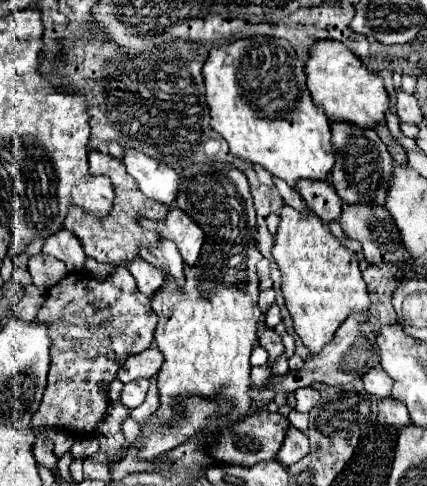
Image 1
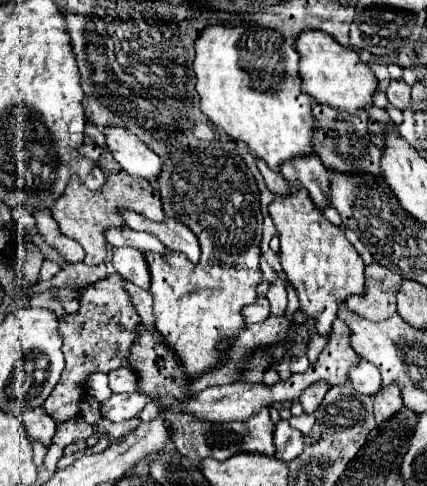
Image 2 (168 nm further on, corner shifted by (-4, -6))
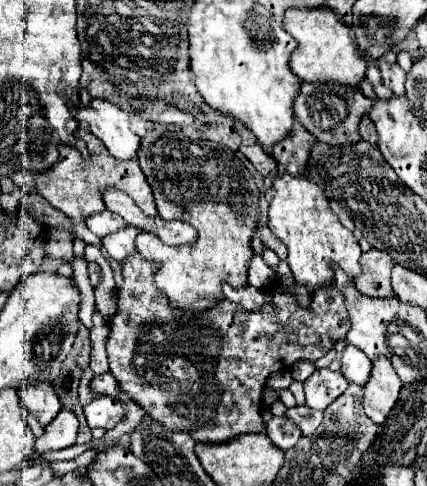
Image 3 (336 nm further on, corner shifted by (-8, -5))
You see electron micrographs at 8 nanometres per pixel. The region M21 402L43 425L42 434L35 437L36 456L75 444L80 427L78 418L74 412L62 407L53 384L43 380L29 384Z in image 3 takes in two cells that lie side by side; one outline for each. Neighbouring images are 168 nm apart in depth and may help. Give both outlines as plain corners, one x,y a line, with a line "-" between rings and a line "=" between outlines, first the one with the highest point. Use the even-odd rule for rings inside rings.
37,380
25,388
21,402
25,410
37,417
43,426
49,426
58,412
63,409
53,384
47,384
43,380
=
63,408
49,426
43,426
43,432
35,437
35,454
41,457
50,450
65,449
74,445
79,433
79,421
76,414

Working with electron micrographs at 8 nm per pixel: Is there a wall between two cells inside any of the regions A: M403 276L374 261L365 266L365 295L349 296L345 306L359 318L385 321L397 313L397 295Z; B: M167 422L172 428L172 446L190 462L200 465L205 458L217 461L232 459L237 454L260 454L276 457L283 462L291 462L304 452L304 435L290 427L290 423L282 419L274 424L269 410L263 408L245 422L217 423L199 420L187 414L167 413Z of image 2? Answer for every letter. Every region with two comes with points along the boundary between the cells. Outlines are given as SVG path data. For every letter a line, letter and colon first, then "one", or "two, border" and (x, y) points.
A: one
B: two, border (275, 424), (273, 428), (275, 456)

